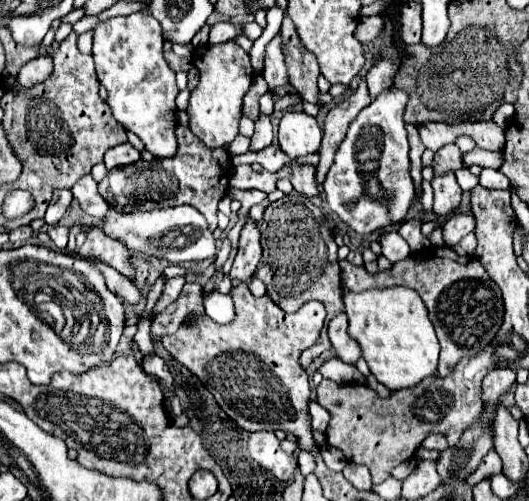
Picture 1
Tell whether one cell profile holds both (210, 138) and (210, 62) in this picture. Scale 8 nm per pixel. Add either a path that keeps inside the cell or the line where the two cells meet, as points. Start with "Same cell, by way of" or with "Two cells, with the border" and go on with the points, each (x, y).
Same cell, by way of (209, 137), (213, 116)

